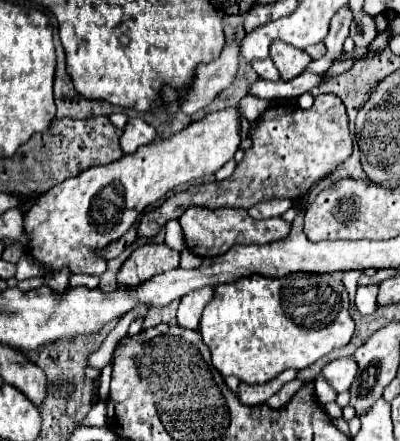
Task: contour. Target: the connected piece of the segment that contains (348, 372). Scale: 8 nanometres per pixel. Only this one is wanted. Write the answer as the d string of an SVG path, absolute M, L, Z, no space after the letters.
M342 357L342 359L336 359L332 363L328 363L324 369L322 369L322 375L330 381L330 385L342 393L350 387L350 383L354 381L356 377L356 371L358 371L358 365L354 363L354 357Z

